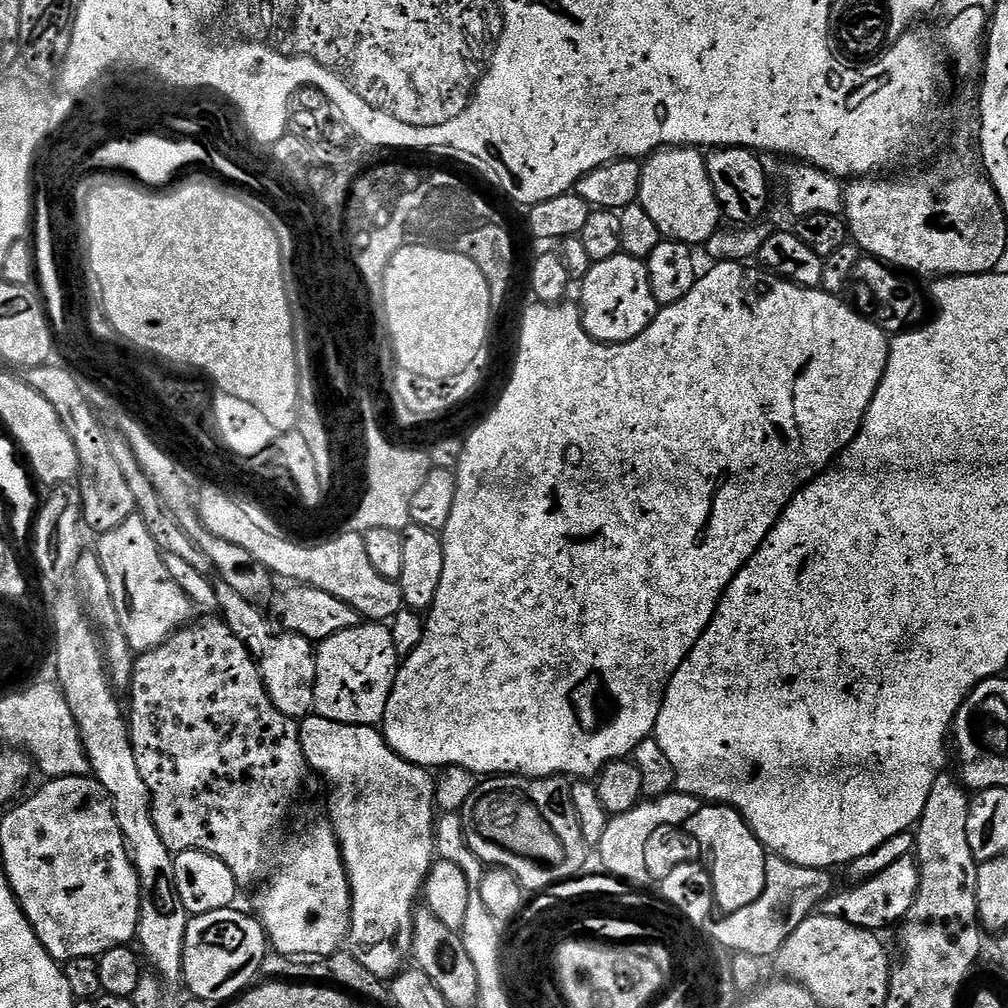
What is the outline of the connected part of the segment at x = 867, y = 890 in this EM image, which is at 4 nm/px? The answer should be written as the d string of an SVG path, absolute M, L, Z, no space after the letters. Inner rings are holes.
M911 855L894 862L885 870L865 881L857 883L856 887L842 892L832 893L819 906L819 913L850 922L854 926L862 927L875 932L903 921L917 898L920 885L920 869L917 861ZM840 892L840 893L839 893Z

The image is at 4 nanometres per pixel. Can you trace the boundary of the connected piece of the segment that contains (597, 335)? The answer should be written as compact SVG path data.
M621 254L595 261L579 288L578 307L584 328L601 344L626 344L638 338L638 334L650 326L658 311L654 290L650 290L648 265L633 256Z

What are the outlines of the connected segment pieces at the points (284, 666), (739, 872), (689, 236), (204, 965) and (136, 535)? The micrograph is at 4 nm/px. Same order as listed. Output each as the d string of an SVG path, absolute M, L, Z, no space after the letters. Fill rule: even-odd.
M219 576L213 577L211 581L218 600L219 615L230 626L231 632L250 648L275 708L295 720L311 715L315 709L317 682L316 648L313 641L292 633L284 632L280 636L272 634L262 621L262 614L257 609L259 607L253 601L242 598Z
M715 802L701 805L699 812L688 819L686 830L698 844L699 857L710 871L715 904L722 904L723 912L736 913L761 897L768 851L736 808Z
M665 146L658 152L653 152L642 164L642 182L638 203L650 214L654 226L658 226L661 237L677 240L679 244L689 246L704 246L708 239L721 227L722 213L720 203L714 194L714 186L710 182L708 161L705 153L698 148L674 148Z
M233 906L210 910L210 914L191 917L186 926L182 980L188 983L195 999L207 1001L212 1006L223 1005L245 991L257 979L255 976L264 964L264 955L270 952L268 934L259 919L238 909Z
M133 514L114 530L103 533L99 540L100 544L97 543L94 549L101 560L102 570L105 571L106 581L110 586L110 594L113 595L118 619L129 646L134 653L139 654L154 650L160 644L168 644L174 633L193 619L194 605L191 598L183 592L182 587L171 580L171 576L164 565L161 550L154 542L150 530L146 530L146 522L142 522L140 516Z

